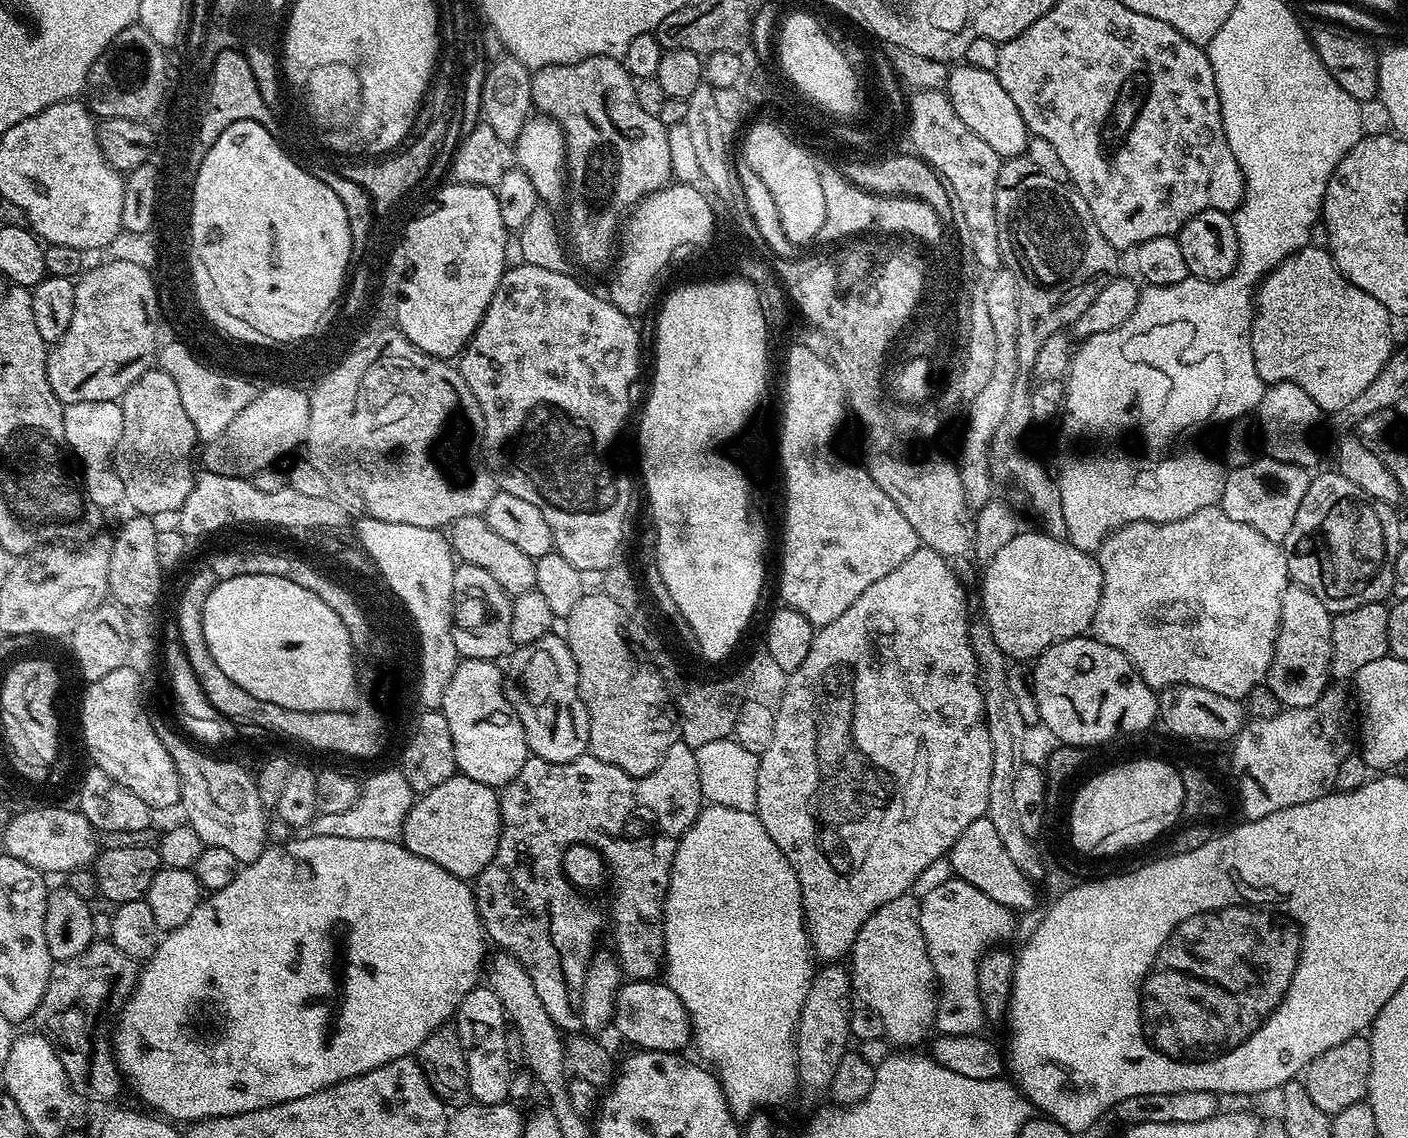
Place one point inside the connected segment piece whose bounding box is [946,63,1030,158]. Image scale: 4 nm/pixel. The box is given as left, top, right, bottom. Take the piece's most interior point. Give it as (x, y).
(977, 97)

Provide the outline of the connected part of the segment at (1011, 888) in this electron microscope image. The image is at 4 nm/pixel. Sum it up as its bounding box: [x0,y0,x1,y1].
[950,818,1037,913]

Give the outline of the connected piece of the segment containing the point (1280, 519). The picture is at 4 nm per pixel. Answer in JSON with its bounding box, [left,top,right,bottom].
[1218,454,1310,542]

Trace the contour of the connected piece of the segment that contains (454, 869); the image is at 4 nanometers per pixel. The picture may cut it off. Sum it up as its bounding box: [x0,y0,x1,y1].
[402,775,500,881]

